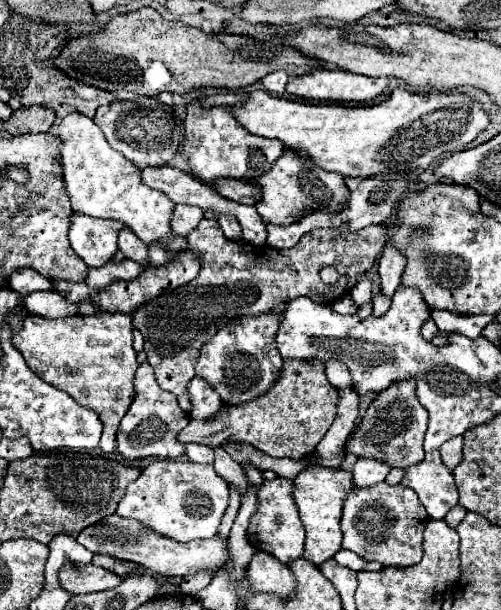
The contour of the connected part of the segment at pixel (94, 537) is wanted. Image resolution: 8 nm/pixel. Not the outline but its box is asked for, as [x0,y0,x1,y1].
[76,515,228,577]

